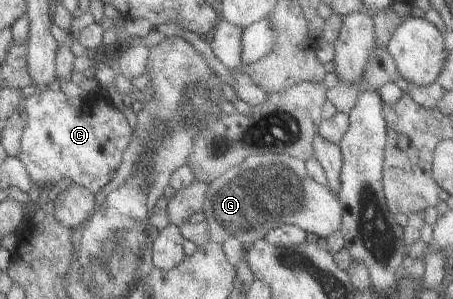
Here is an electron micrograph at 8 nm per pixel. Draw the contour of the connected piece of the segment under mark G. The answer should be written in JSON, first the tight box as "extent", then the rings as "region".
{"extent":[201,152,342,244],"region":[[[268,152],[246,156],[240,164],[228,168],[226,172],[219,174],[212,182],[209,182],[201,211],[208,224],[209,241],[216,242],[216,244],[222,244],[225,238],[230,237],[244,239],[248,244],[263,238],[268,230],[272,230],[280,224],[297,226],[304,232],[316,235],[319,241],[322,241],[332,232],[340,230],[340,219],[342,218],[342,208],[338,204],[335,194],[308,176],[302,159]]]}

